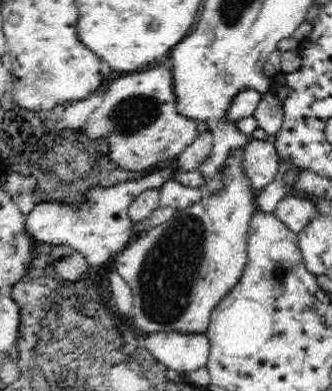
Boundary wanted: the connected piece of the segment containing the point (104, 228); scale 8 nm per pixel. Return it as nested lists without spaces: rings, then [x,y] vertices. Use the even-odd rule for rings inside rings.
[[[207,129],[176,157],[176,161],[168,163],[157,174],[133,182],[121,182],[111,188],[97,186],[89,188],[89,194],[85,194],[85,202],[81,202],[81,206],[41,202],[24,218],[24,232],[35,242],[49,243],[53,246],[67,244],[75,248],[91,266],[100,266],[103,262],[105,264],[109,256],[117,255],[135,238],[130,231],[132,220],[128,211],[135,198],[144,190],[159,188],[169,178],[176,178],[181,171],[197,169],[200,162],[208,156],[213,145],[213,135]]]

